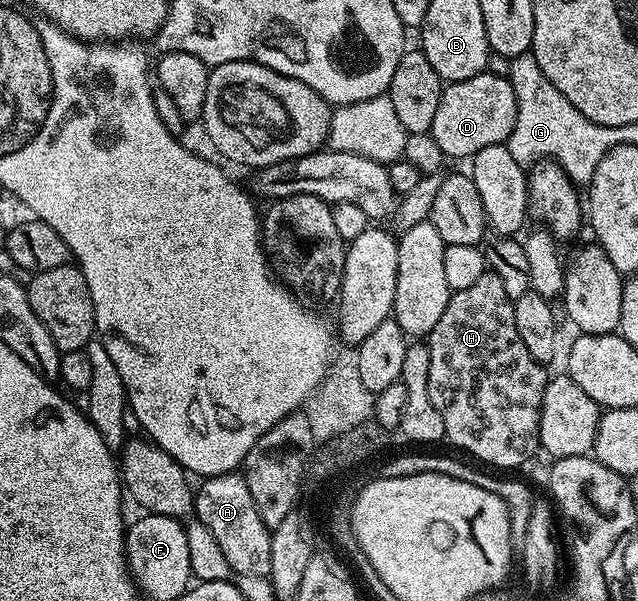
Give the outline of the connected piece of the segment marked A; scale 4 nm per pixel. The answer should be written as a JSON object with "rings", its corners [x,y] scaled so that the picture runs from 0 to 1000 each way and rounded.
{"rings":[[[364,785],[323,797],[317,807],[304,817],[304,860],[328,879],[364,950],[370,957],[420,960],[426,884],[420,882],[403,852],[403,839],[390,822],[387,797],[379,787]]]}

